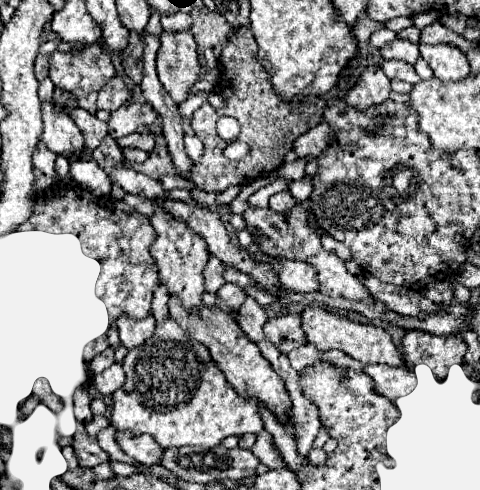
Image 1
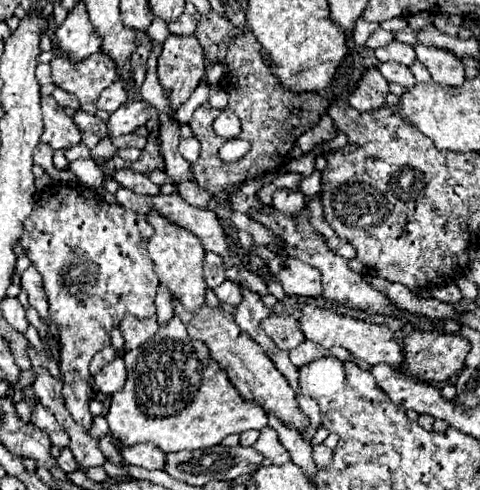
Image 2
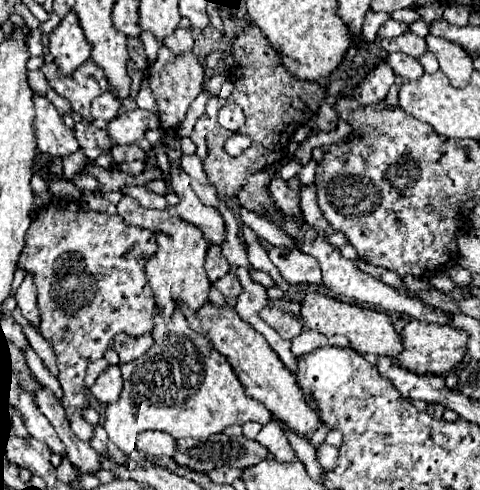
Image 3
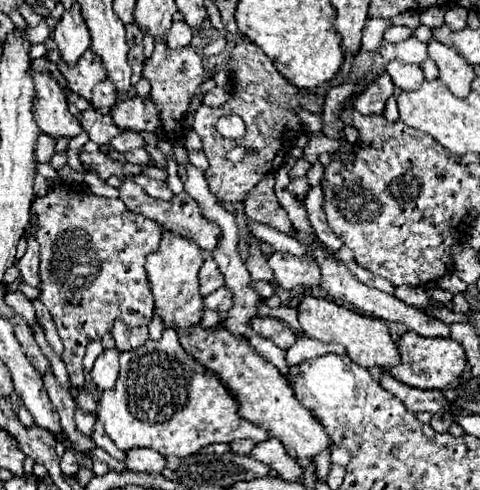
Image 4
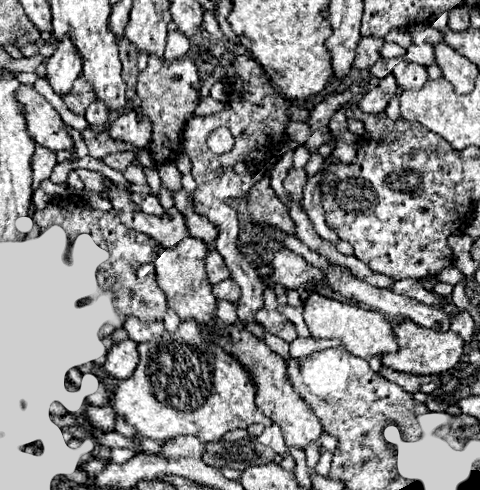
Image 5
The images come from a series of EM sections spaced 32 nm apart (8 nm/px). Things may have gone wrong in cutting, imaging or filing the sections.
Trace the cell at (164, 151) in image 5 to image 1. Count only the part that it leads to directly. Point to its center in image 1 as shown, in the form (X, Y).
(178, 64)

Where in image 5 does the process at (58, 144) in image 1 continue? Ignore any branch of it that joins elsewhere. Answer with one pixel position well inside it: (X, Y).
(46, 127)

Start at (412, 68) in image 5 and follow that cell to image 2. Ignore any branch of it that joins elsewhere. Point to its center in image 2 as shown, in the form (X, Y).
(392, 72)

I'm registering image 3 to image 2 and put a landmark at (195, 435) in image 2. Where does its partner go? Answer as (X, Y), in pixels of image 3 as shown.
(199, 422)

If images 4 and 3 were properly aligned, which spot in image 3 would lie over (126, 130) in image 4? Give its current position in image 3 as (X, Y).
(123, 142)

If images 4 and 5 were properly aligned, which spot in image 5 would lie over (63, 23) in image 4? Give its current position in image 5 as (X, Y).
(56, 51)

